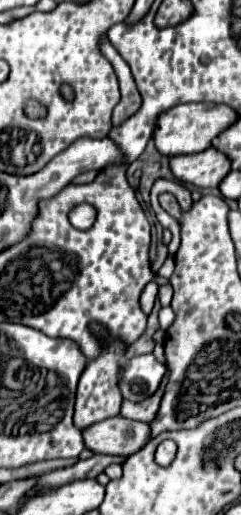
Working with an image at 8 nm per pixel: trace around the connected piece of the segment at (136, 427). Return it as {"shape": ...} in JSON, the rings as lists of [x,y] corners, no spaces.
{"shape":[[[114,417],[94,423],[82,431],[84,445],[92,453],[104,455],[132,455],[146,445],[150,427],[140,421]]]}

